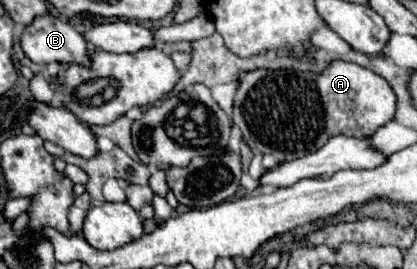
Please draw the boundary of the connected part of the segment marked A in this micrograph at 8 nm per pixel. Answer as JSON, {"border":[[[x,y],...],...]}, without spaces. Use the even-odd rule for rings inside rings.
{"border":[[[332,60],[322,72],[302,72],[302,70],[266,70],[258,68],[248,74],[240,74],[238,90],[234,96],[232,122],[242,130],[244,142],[262,154],[272,154],[280,162],[306,156],[320,150],[330,136],[344,134],[352,138],[366,138],[376,128],[392,120],[396,110],[396,96],[390,84],[368,68],[354,62]]]}

